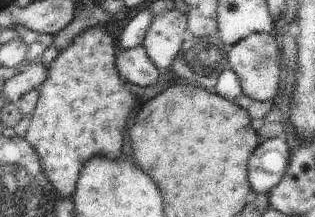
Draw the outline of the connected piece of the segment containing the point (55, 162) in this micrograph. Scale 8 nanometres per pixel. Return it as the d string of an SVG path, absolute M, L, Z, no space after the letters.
M102 25L90 27L82 31L66 49L59 51L59 55L48 67L48 79L39 89L38 102L30 117L30 127L26 131L25 139L40 157L40 164L46 178L62 199L68 199L74 195L78 175L82 167L86 165L86 161L90 161L96 155L102 155L114 161L122 155L120 149L124 139L124 127L130 112L134 109L136 99L120 78L115 65L116 55L117 45L105 27Z

